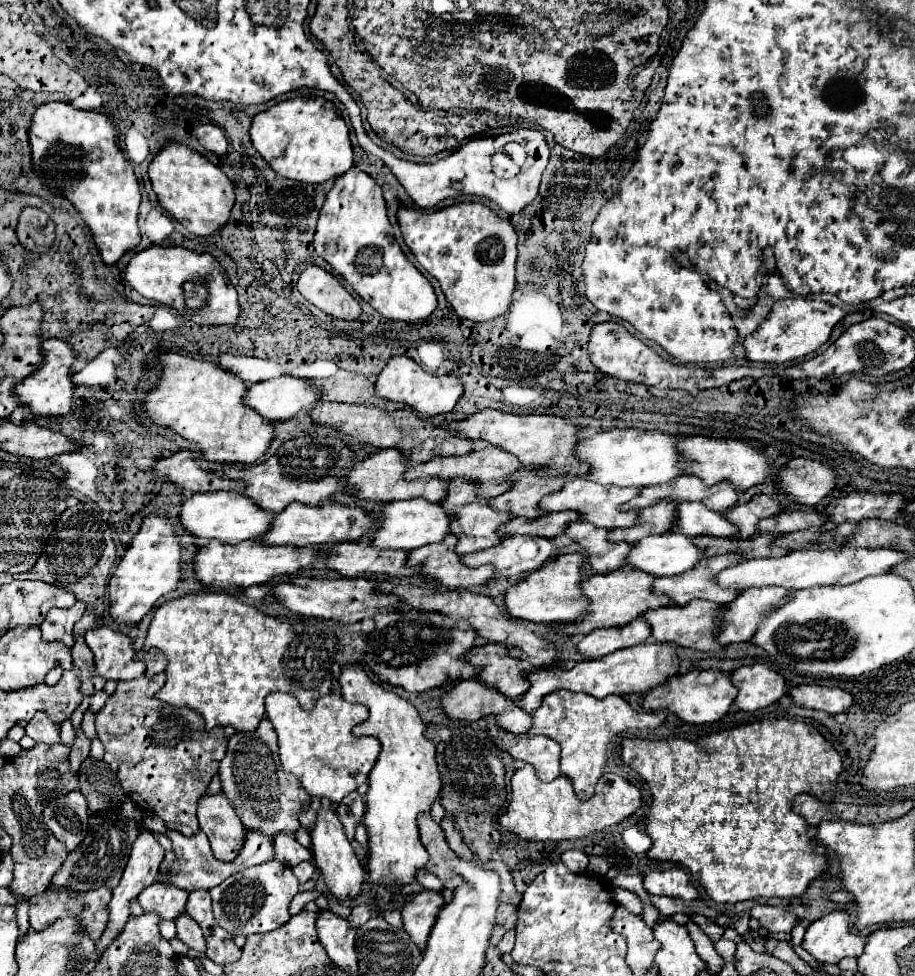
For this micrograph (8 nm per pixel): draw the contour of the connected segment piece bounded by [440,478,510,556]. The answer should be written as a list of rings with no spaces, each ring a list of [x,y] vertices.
[[[456,478],[456,480],[450,480],[448,484],[448,494],[446,498],[440,502],[442,508],[446,510],[448,516],[452,516],[452,521],[449,527],[449,533],[452,533],[458,537],[458,544],[456,545],[456,554],[458,556],[464,556],[464,554],[470,554],[470,552],[478,552],[478,550],[486,550],[494,544],[498,544],[502,538],[498,536],[498,526],[506,520],[510,520],[510,514],[506,512],[496,512],[488,506],[488,500],[480,500],[476,496],[478,492],[478,486],[476,484],[470,484],[462,478]]]

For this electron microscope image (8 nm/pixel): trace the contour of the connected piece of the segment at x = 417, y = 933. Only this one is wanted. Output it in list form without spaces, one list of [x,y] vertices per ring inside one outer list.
[[[422,890],[412,894],[412,900],[402,908],[404,930],[420,950],[424,950],[428,944],[432,924],[436,922],[436,916],[442,910],[442,904],[444,904],[442,894]]]

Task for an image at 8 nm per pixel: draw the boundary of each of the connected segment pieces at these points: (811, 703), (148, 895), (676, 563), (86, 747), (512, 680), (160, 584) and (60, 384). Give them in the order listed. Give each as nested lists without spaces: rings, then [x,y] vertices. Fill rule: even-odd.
[[[818,684],[792,686],[788,694],[792,696],[792,700],[798,706],[814,708],[814,710],[824,710],[828,714],[842,714],[852,704],[852,696],[846,690],[818,686]]]
[[[156,882],[138,896],[138,902],[144,908],[144,912],[154,912],[162,920],[176,920],[180,914],[184,914],[186,898],[188,892],[182,892],[172,884]]]
[[[666,532],[660,536],[646,536],[628,552],[626,566],[638,568],[652,576],[674,576],[694,568],[704,554],[692,544],[690,536]]]
[[[78,732],[74,746],[70,750],[70,770],[74,772],[74,776],[78,776],[78,770],[80,770],[82,762],[88,758],[88,754],[90,754],[90,740],[86,738],[84,732]]]
[[[504,644],[476,646],[466,652],[464,660],[476,668],[482,668],[476,676],[480,682],[484,682],[488,688],[496,688],[512,700],[518,700],[528,688],[528,680],[520,660],[510,658]]]
[[[152,514],[144,520],[140,532],[132,538],[130,548],[122,556],[114,576],[108,582],[110,616],[116,624],[138,624],[154,604],[176,590],[180,580],[180,536],[174,534],[172,522],[162,514]]]
[[[44,340],[42,342],[42,356],[44,362],[40,370],[34,370],[30,376],[26,376],[22,382],[14,386],[14,396],[22,406],[28,406],[32,414],[36,416],[62,416],[70,412],[72,406],[72,392],[74,384],[70,382],[70,368],[74,362],[74,350],[62,342],[62,340]]]

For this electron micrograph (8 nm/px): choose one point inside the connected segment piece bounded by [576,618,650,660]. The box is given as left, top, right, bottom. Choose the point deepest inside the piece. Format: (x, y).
(599, 643)

